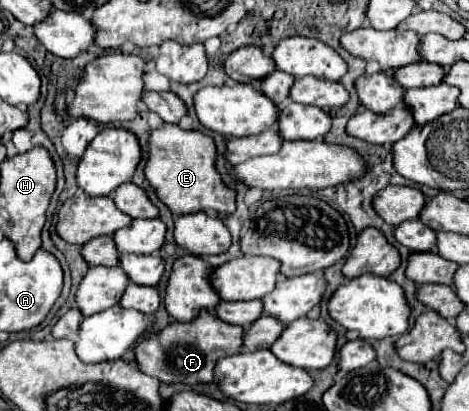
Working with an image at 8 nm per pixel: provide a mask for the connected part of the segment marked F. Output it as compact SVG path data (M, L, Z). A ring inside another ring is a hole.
M199 311L193 321L179 323L171 321L165 329L145 335L135 345L135 363L137 369L143 373L157 377L161 383L183 383L183 385L197 385L197 383L211 383L213 369L221 357L235 355L241 351L243 345L243 327L229 325L221 321L211 311Z

